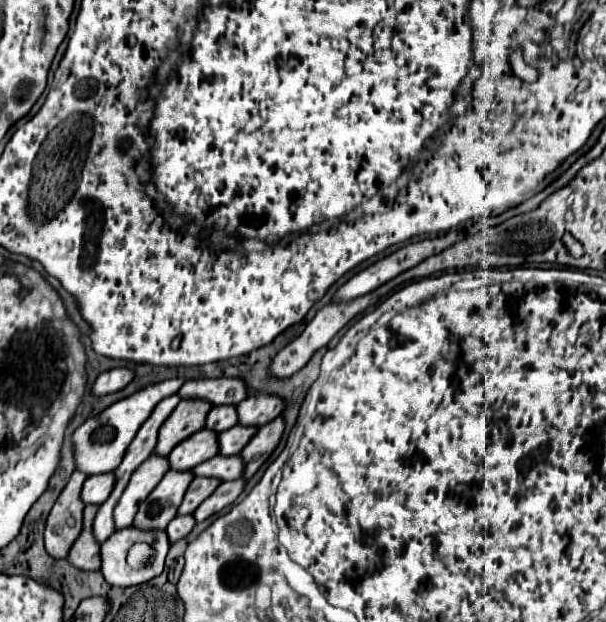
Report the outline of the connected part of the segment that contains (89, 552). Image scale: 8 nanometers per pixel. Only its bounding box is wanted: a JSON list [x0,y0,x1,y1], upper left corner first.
[67,506,99,570]

